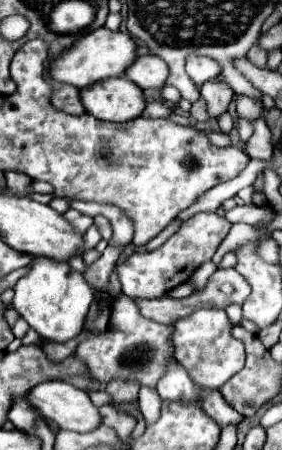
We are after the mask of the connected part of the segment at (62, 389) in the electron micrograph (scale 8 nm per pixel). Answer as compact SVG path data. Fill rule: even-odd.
M66 381L38 383L28 391L26 399L44 419L54 421L60 429L88 433L102 423L88 393Z

